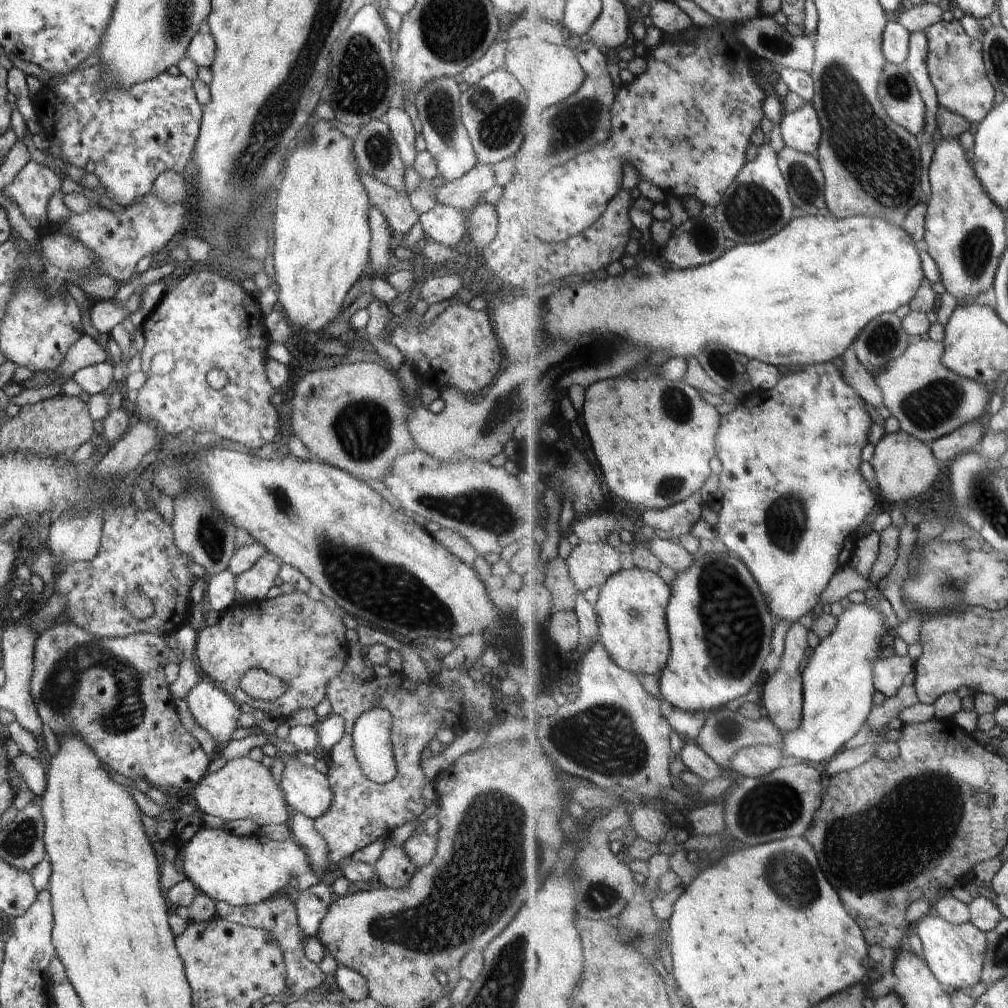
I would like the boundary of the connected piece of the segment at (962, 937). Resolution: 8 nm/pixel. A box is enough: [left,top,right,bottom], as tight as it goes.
[915,912,988,988]

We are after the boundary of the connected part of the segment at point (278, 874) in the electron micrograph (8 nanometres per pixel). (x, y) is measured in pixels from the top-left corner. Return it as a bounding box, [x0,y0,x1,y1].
[177,821,321,907]

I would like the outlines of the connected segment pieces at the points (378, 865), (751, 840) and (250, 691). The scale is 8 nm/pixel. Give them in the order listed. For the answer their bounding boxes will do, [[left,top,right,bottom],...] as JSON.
[[372,846,417,890],[726,760,825,847],[240,669,285,702]]

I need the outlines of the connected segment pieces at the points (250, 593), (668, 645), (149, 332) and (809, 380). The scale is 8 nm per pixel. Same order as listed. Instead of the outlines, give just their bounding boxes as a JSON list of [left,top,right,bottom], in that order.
[[235,557,280,601],[595,567,673,675],[135,271,280,449],[714,363,881,625]]

